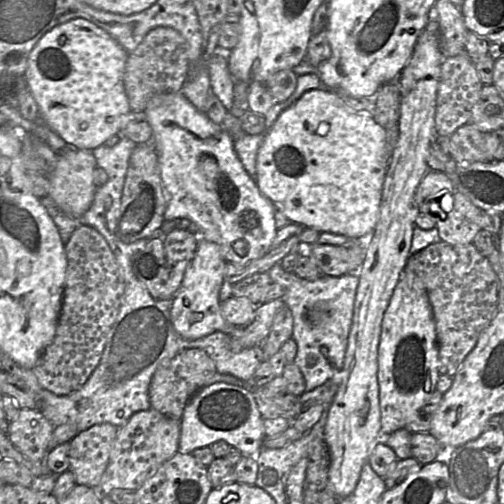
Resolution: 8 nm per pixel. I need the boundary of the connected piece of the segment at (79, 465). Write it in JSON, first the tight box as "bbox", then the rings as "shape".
{"bbox":[70,423,118,487],"shape":[[[101,423],[79,432],[70,440],[70,471],[76,484],[97,487],[108,466],[110,452],[116,439],[118,427]]]}

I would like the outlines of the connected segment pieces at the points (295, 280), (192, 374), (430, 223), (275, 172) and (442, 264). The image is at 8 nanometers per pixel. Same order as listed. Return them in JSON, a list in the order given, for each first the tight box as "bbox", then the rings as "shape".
[{"bbox":[268,262,360,392],"shape":[[[280,262],[271,267],[268,274],[273,282],[286,288],[286,294],[281,298],[293,314],[292,339],[298,345],[294,363],[305,378],[305,392],[312,391],[327,380],[335,379],[337,372],[343,368],[360,277],[358,273],[349,273],[342,276],[323,275],[317,280],[307,280],[285,271]]]},{"bbox":[149,349,216,420],"shape":[[[183,349],[174,358],[164,362],[154,373],[149,386],[151,408],[172,419],[181,420],[189,400],[201,388],[207,386],[207,381],[216,373],[216,364],[204,349]]]},{"bbox":[415,170,455,230],"shape":[[[429,170],[421,180],[416,191],[418,214],[415,226],[424,230],[436,227],[443,214],[438,216],[438,208],[442,210],[441,203],[446,194],[452,194],[455,188],[450,177],[444,172]]]},{"bbox":[255,86,391,240],"shape":[[[321,86],[320,88],[305,92],[294,104],[282,111],[271,128],[265,129],[263,134],[265,138],[258,151],[255,179],[261,193],[271,200],[275,204],[275,207],[283,212],[288,219],[298,222],[304,227],[314,228],[319,232],[332,232],[345,235],[350,240],[359,239],[373,232],[379,219],[383,185],[391,157],[387,132],[377,123],[373,115],[368,112],[358,112],[350,108],[345,104],[339,91]]]},{"bbox":[404,240,498,377],"shape":[[[442,240],[411,255],[404,272],[414,272],[423,282],[435,320],[439,373],[453,377],[496,314],[498,277],[473,243],[452,245]]]}]

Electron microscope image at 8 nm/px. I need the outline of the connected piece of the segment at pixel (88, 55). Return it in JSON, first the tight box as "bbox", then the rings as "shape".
{"bbox":[24,18,131,151],"shape":[[[75,18],[46,32],[31,50],[24,77],[39,109],[40,119],[69,146],[92,151],[118,134],[131,109],[124,88],[124,71],[128,53],[105,30]]]}

